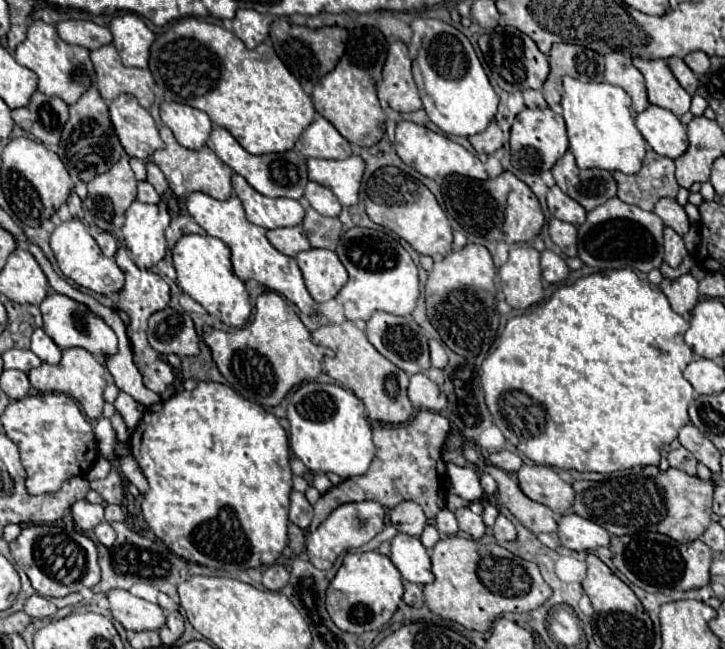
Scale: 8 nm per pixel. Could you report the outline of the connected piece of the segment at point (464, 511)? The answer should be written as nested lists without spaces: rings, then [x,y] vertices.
[[[459,508],[455,510],[455,518],[459,522],[459,528],[463,532],[467,532],[471,538],[479,540],[485,536],[485,524],[483,524],[483,518],[473,514],[469,508]]]

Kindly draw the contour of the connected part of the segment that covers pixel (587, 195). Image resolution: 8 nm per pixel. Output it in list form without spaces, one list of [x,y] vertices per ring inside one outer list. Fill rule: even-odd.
[[[565,152],[555,166],[551,168],[557,186],[577,200],[585,210],[597,208],[601,202],[607,202],[617,194],[617,182],[609,170],[589,168],[581,170],[575,164],[571,152]]]

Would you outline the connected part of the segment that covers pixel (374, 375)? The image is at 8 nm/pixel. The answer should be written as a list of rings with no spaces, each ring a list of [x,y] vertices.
[[[347,320],[339,326],[327,324],[327,326],[317,328],[315,332],[311,332],[311,338],[313,342],[327,346],[335,352],[333,358],[325,358],[323,370],[343,388],[353,390],[353,394],[365,404],[367,416],[371,420],[389,422],[389,424],[401,424],[409,420],[413,412],[411,402],[407,398],[409,376],[401,368],[397,368],[393,362],[389,362],[385,356],[381,356],[373,348],[373,344],[367,340],[363,330],[359,330],[353,322]]]

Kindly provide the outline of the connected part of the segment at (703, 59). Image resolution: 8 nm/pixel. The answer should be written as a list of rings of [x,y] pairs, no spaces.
[[[691,52],[683,60],[695,74],[705,74],[709,70],[709,56],[705,52]]]

